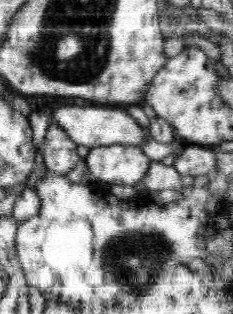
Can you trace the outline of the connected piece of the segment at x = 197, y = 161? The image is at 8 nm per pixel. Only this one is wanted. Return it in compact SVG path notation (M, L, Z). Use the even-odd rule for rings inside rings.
M186 144L184 152L178 155L173 167L181 175L200 176L214 173L217 166L216 155L209 146Z

